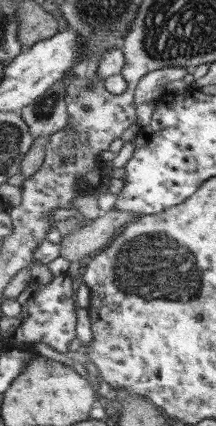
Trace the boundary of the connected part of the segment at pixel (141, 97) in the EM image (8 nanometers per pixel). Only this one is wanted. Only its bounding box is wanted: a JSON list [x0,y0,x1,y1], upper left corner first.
[135,66,193,103]

